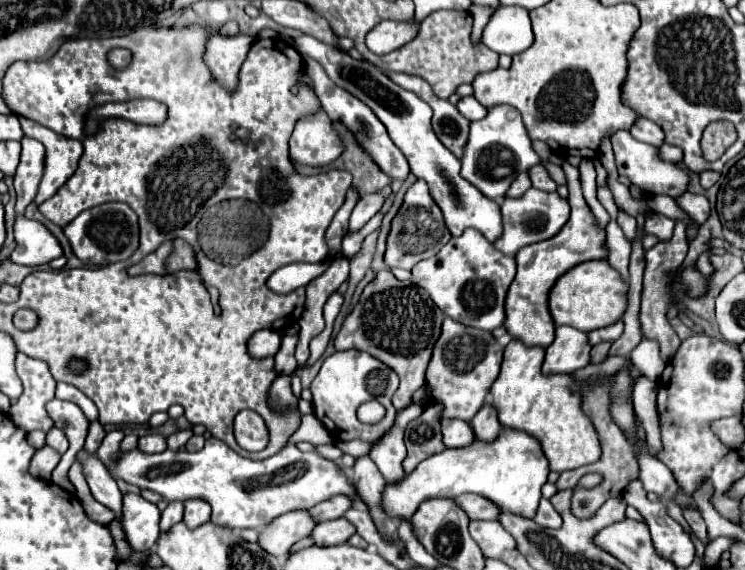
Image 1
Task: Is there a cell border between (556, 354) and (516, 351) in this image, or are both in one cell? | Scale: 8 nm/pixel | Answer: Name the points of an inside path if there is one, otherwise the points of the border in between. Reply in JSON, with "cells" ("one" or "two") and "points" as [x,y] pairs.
{"cells":"two","points":[[546,348],[545,358],[541,367],[542,374],[571,374]]}

